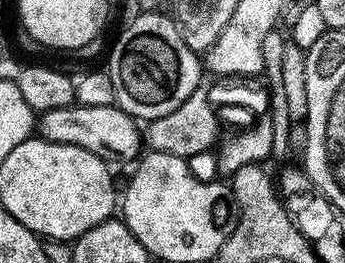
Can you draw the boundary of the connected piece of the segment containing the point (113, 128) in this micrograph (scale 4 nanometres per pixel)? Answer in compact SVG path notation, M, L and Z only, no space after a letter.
M74 104L65 110L46 110L36 119L35 130L48 142L62 142L87 148L87 152L99 156L106 164L129 161L132 163L143 150L143 130L138 119L132 118L116 104L103 108Z

